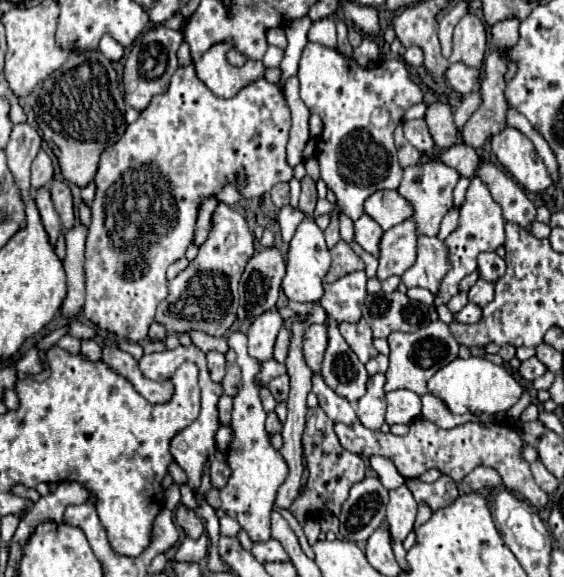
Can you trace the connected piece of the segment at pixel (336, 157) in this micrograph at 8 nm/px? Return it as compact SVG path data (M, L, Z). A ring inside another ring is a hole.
M309 42L303 50L301 62L299 62L299 82L301 82L301 98L305 106L321 116L325 130L321 134L321 140L315 146L315 158L319 162L321 180L327 184L329 190L335 192L337 204L341 204L343 212L355 222L359 216L365 214L363 202L377 190L391 188L395 190L401 182L403 168L397 162L397 150L393 144L393 130L399 124L401 116L411 108L411 104L423 102L423 94L419 86L409 78L407 64L399 58L389 58L373 68L361 68L353 58L345 58L337 50L331 50L327 46Z

